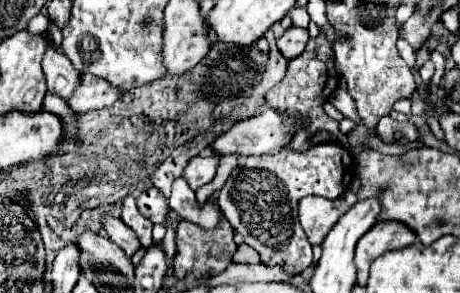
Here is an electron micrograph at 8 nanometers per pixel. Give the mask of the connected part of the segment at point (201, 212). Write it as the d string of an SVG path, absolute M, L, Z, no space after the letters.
M178 177L172 187L172 197L168 199L168 205L172 211L176 211L182 219L196 223L204 229L216 229L222 221L222 211L216 203L204 201L198 203L196 193L188 187L188 183Z

